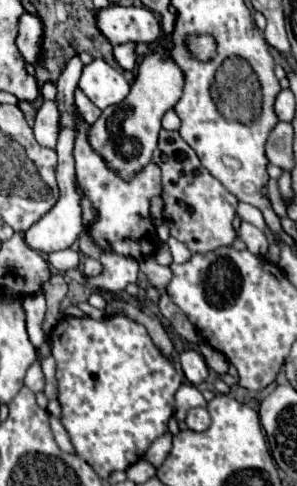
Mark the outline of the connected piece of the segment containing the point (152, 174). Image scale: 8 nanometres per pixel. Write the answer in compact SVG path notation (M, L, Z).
M80 121L78 139L74 145L74 159L76 159L76 179L80 181L80 187L92 199L98 211L96 223L90 225L90 235L94 243L106 253L118 253L134 259L152 255L156 249L156 231L150 219L150 199L162 193L160 169L154 163L150 163L130 181L124 181L114 171L110 171L104 165L102 157L88 145L86 133L88 133L88 123Z

